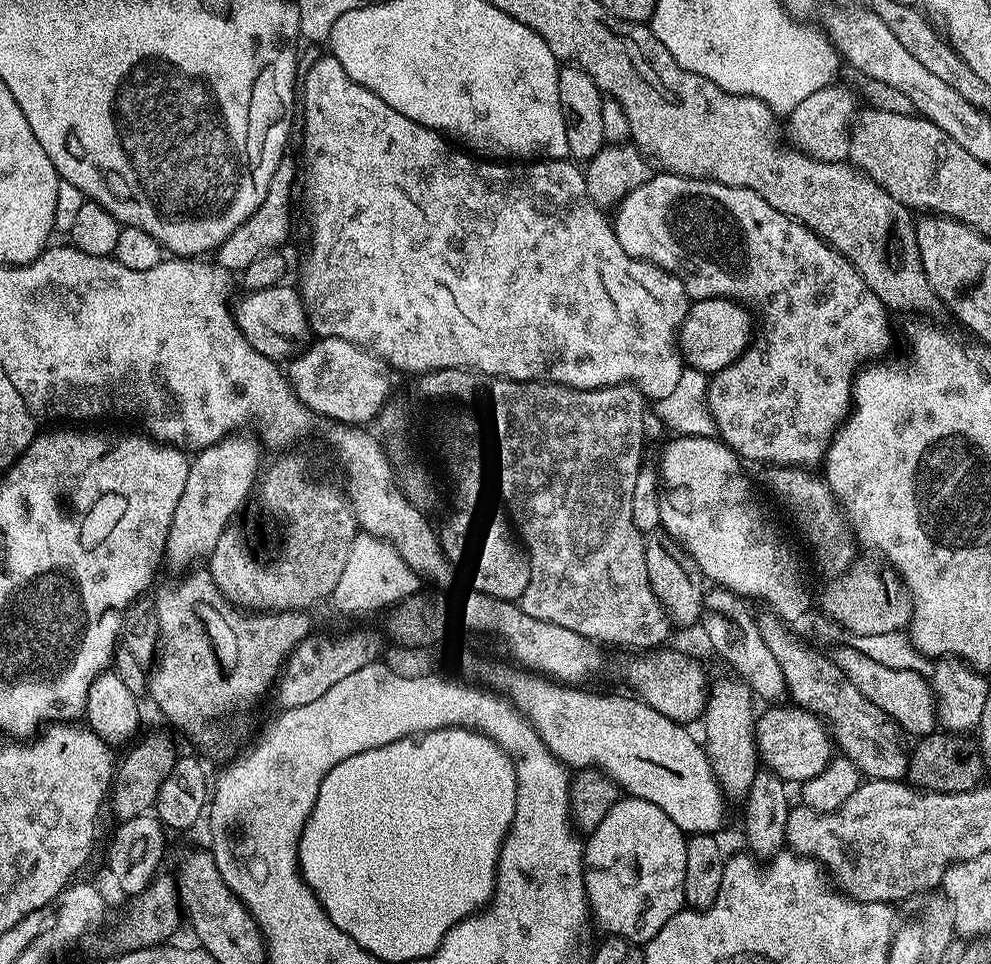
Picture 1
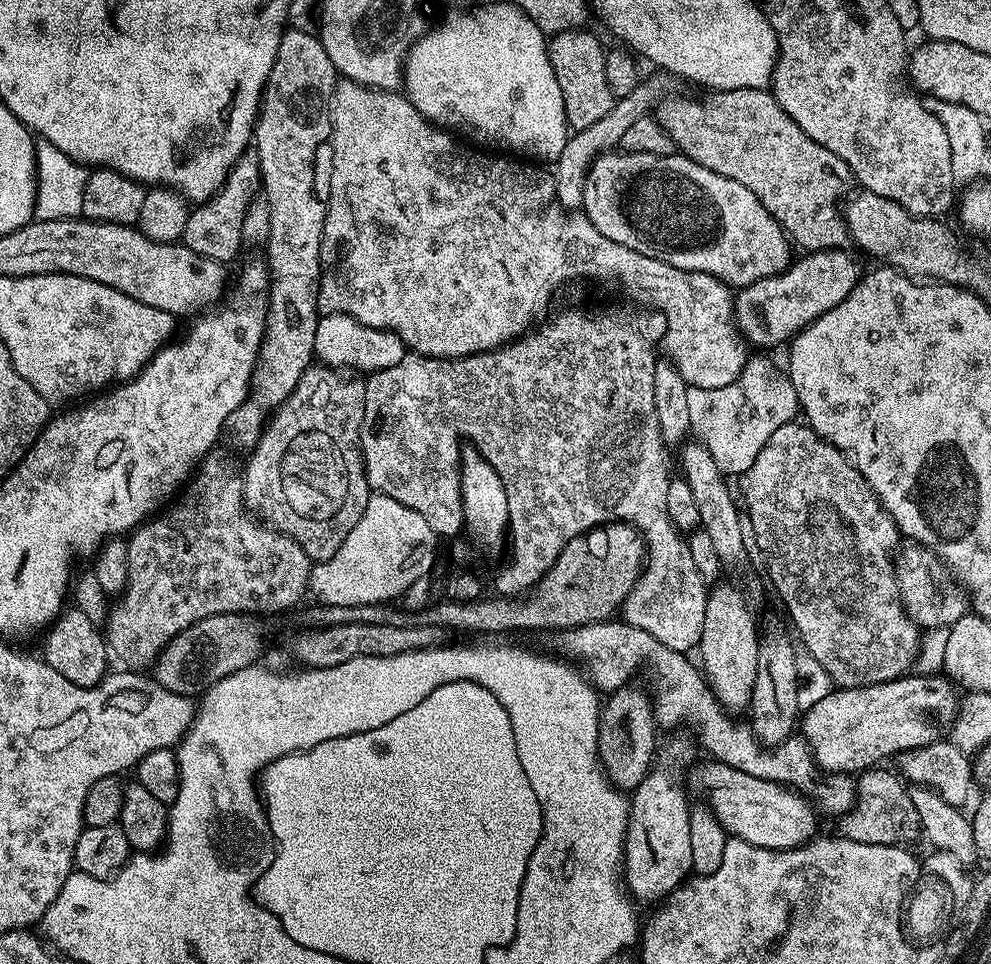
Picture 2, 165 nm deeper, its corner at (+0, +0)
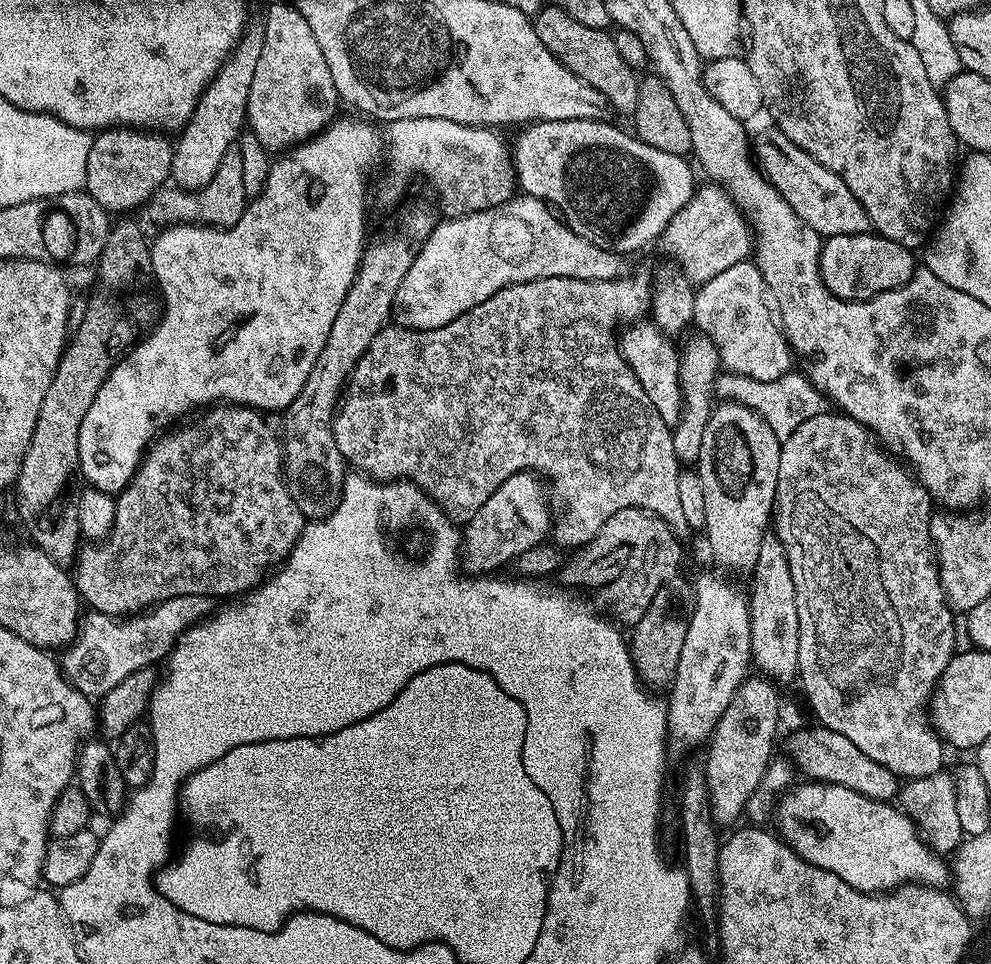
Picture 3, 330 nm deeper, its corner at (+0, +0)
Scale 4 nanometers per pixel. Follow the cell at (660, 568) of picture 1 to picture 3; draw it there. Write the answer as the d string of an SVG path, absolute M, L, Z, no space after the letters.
M699 334L693 335L684 346L681 347L679 357L679 380L683 398L683 412L680 421L672 431L672 443L677 461L684 466L692 466L700 459L702 437L709 422L709 416L714 407L714 382L721 371L722 365L717 348L707 338Z

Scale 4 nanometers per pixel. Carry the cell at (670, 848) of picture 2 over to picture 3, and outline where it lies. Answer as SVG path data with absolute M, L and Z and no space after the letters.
M715 571L704 572L696 580L696 593L692 596L692 616L687 617L686 642L682 642L682 658L678 658L676 679L666 696L668 706L668 738L673 749L696 748L705 743L716 729L718 718L726 714L740 683L749 675L752 664L750 646L750 610L745 589L723 580Z

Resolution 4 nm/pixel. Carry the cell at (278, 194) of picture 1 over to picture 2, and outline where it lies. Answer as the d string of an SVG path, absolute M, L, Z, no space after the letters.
M250 146L240 155L238 162L234 162L234 166L230 170L226 182L220 187L220 191L215 192L209 200L197 203L189 211L182 243L190 250L194 250L206 258L214 258L221 262L229 262L228 260L234 259L244 244L244 239L242 238L242 222L246 219L246 210L249 209L252 199L261 195L261 192L262 185L260 182L260 159L258 158L258 150L255 146Z

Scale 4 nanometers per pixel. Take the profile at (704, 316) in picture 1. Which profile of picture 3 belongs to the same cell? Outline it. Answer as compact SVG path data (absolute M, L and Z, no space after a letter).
M838 234L827 237L820 245L820 273L822 282L843 300L869 300L883 292L901 288L918 267L913 249L890 238L873 234Z

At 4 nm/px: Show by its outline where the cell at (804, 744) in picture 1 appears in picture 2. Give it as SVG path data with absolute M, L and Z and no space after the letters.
M905 674L881 684L836 688L803 713L798 728L825 772L859 774L884 759L941 739L951 729L958 688L947 675Z

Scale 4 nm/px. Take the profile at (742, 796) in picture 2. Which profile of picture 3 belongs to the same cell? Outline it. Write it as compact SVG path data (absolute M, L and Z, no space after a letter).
M803 783L785 791L774 804L775 831L803 860L838 874L842 882L859 892L887 894L905 884L940 888L947 882L949 861L928 847L912 819L899 807L854 794L846 786Z

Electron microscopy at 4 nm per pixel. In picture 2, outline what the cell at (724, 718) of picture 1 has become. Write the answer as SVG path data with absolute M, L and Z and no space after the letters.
M717 583L708 593L706 619L702 622L702 638L698 645L698 664L716 701L729 712L740 714L752 702L762 632L756 629L756 616L748 605L749 597L739 587L736 589L732 584L722 583Z

